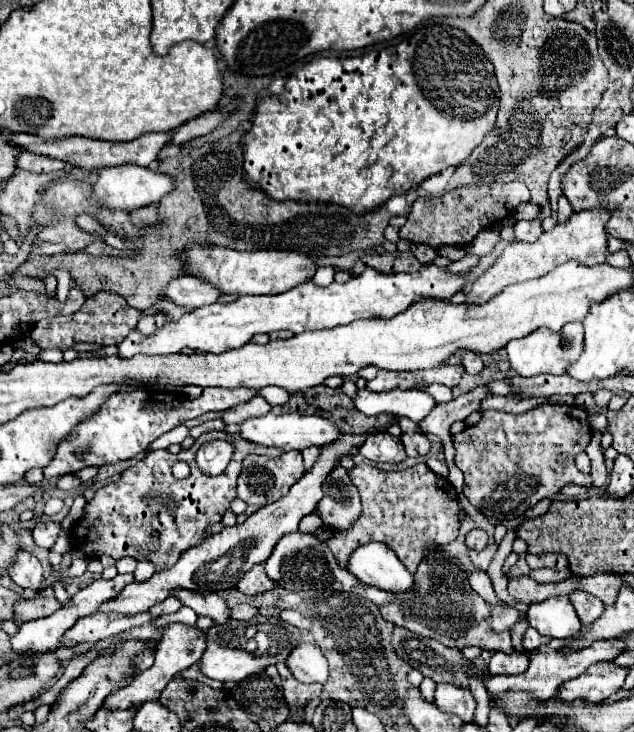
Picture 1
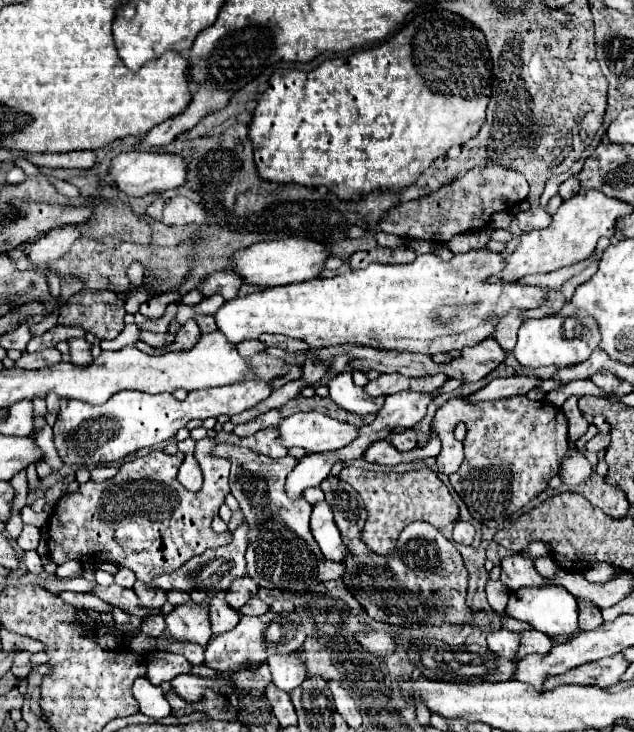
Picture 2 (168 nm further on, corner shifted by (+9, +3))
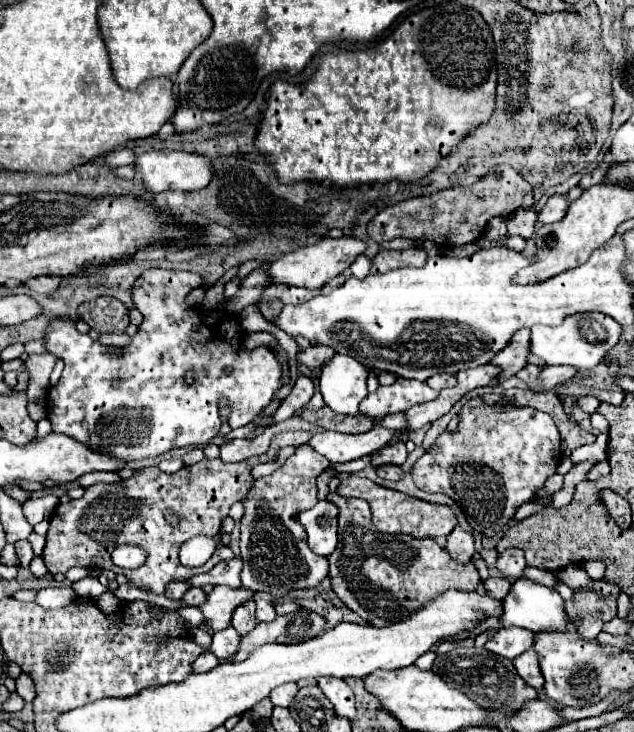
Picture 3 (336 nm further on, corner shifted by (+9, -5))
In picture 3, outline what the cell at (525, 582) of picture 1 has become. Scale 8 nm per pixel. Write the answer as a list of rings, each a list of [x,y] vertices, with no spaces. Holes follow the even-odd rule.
[[[508,548],[508,550],[504,550],[504,552],[498,556],[496,568],[498,568],[506,578],[510,578],[510,576],[522,578],[522,576],[524,576],[524,568],[526,568],[526,560],[524,560],[522,550],[518,550],[518,548]]]

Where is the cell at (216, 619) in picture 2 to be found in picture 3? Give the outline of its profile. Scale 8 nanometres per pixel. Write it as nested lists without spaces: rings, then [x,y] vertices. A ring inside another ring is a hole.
[[[228,626],[226,630],[214,632],[210,652],[212,652],[218,660],[230,660],[230,658],[238,652],[238,644],[240,644],[238,632],[236,632],[232,626]]]

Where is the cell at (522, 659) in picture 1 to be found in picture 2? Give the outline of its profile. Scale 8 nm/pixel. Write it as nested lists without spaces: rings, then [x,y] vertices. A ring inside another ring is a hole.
[[[500,628],[500,630],[494,630],[488,634],[488,648],[496,656],[514,660],[516,652],[518,652],[518,644],[520,644],[518,638],[520,638],[520,632],[508,632],[508,630]]]

